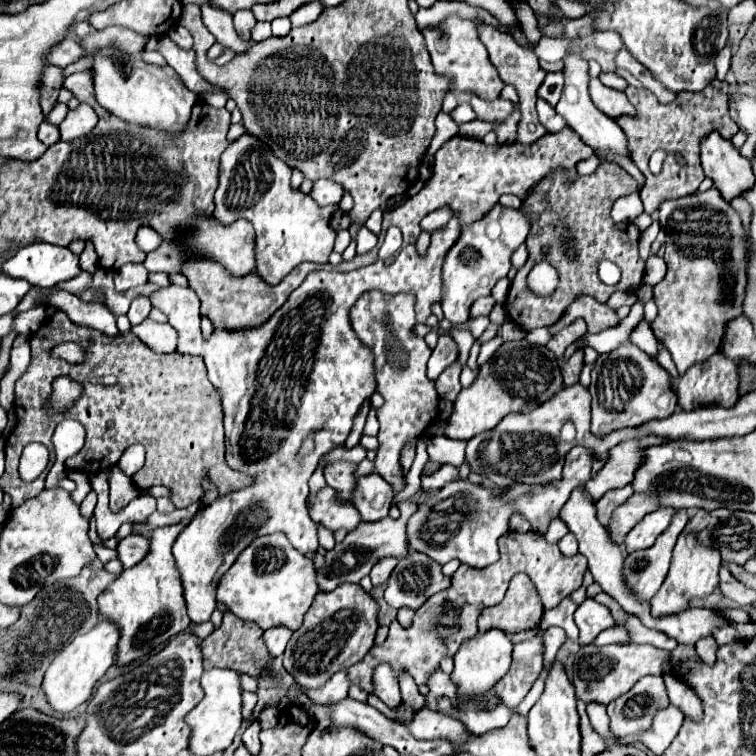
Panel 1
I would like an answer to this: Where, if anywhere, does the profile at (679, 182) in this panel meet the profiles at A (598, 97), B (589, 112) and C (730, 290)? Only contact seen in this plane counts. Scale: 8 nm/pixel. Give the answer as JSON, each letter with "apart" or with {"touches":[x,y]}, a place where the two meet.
{"A":{"touches":[632,105]},"B":{"touches":[624,135]},"C":{"touches":[673,198]}}

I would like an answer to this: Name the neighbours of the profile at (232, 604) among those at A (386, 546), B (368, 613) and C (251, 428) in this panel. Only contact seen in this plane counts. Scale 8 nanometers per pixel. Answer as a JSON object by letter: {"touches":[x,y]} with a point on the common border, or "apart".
{"A":{"touches":[315,580]},"B":{"touches":[305,612]},"C":{"touches":[245,548]}}

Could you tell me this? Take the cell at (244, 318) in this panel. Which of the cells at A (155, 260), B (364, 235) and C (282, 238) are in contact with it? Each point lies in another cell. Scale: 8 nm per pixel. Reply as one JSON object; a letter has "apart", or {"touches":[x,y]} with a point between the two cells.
{"A":{"touches":[180,263]},"B":{"touches":[368,250]},"C":{"touches":[289,273]}}

